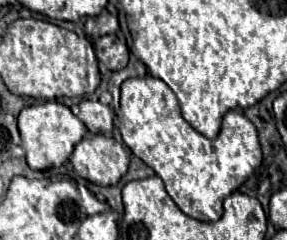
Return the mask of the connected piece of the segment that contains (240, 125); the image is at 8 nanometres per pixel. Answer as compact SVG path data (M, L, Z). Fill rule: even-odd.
M139 77L127 79L120 90L120 107L116 113L119 120L119 131L123 143L131 149L135 157L147 163L165 183L169 197L177 203L177 207L197 219L197 221L217 221L223 215L223 199L231 195L241 183L262 163L262 150L257 139L255 125L239 111L229 111L222 119L221 133L217 139L207 139L197 133L179 111L179 101L175 93L157 77Z

